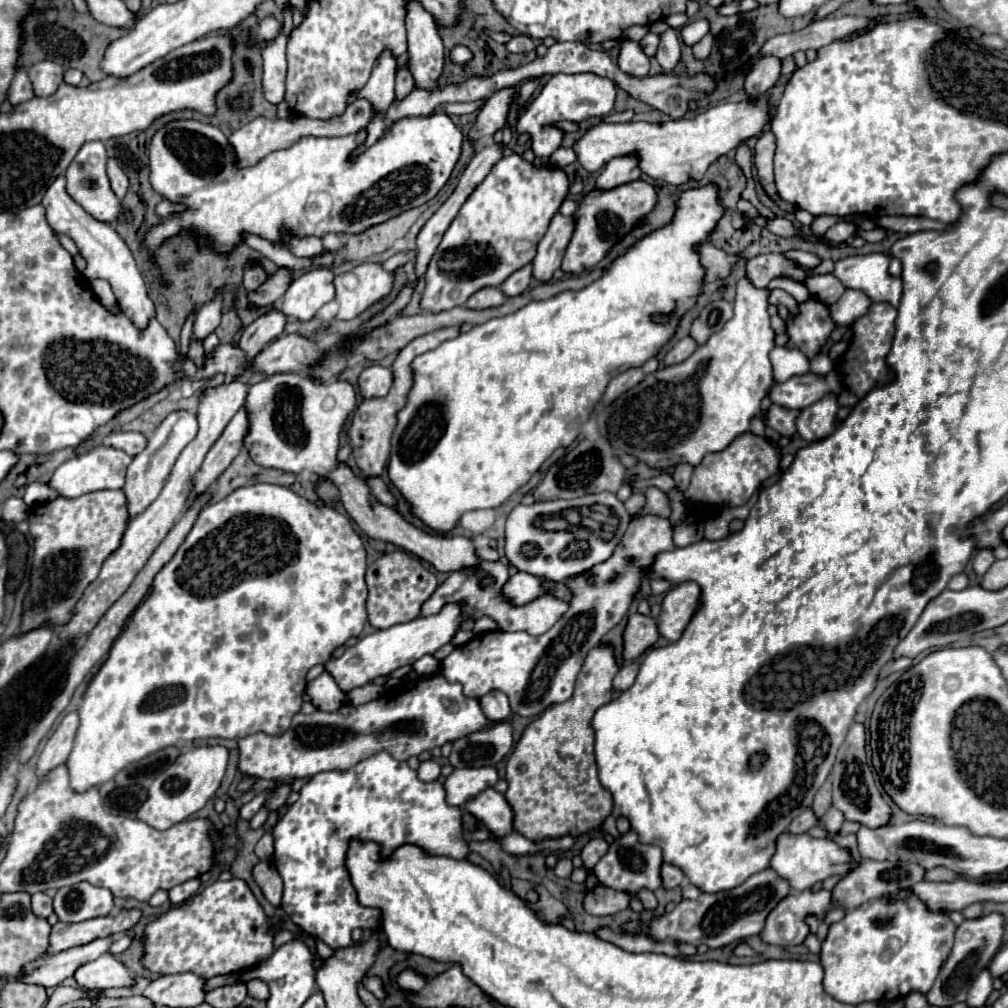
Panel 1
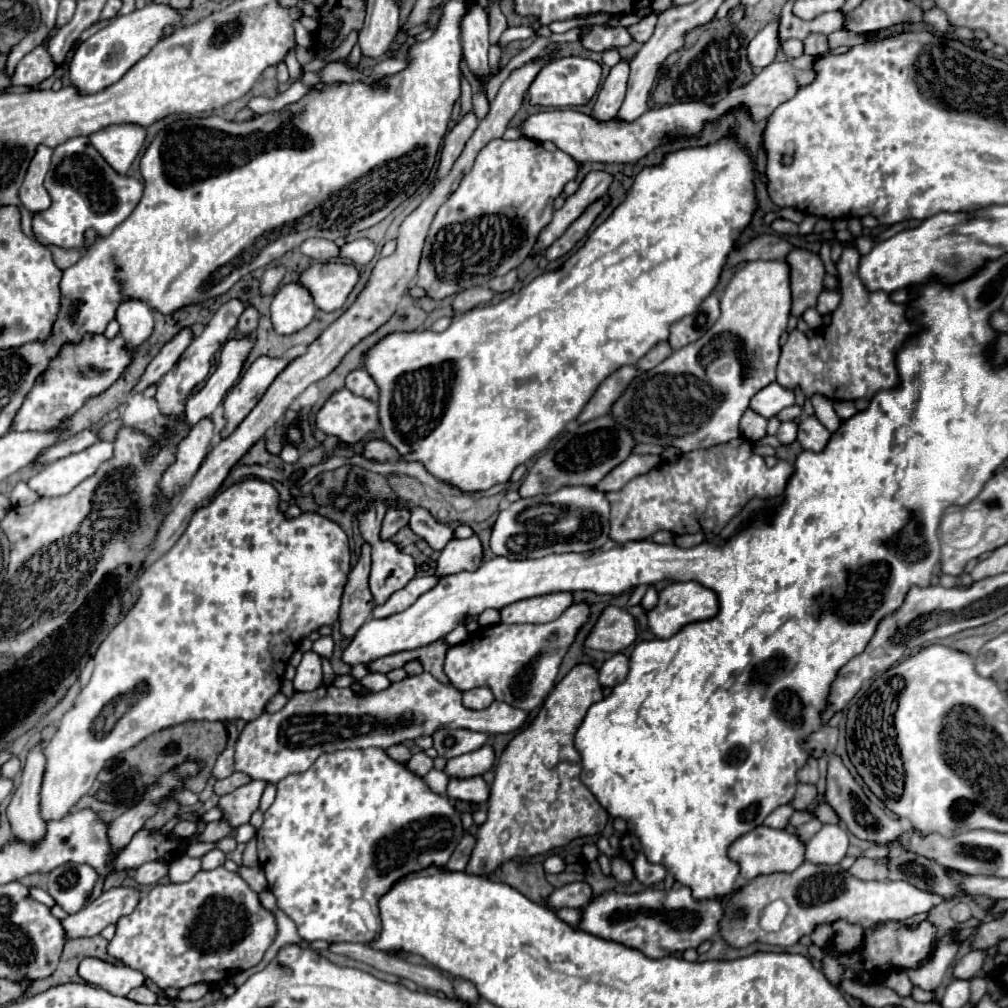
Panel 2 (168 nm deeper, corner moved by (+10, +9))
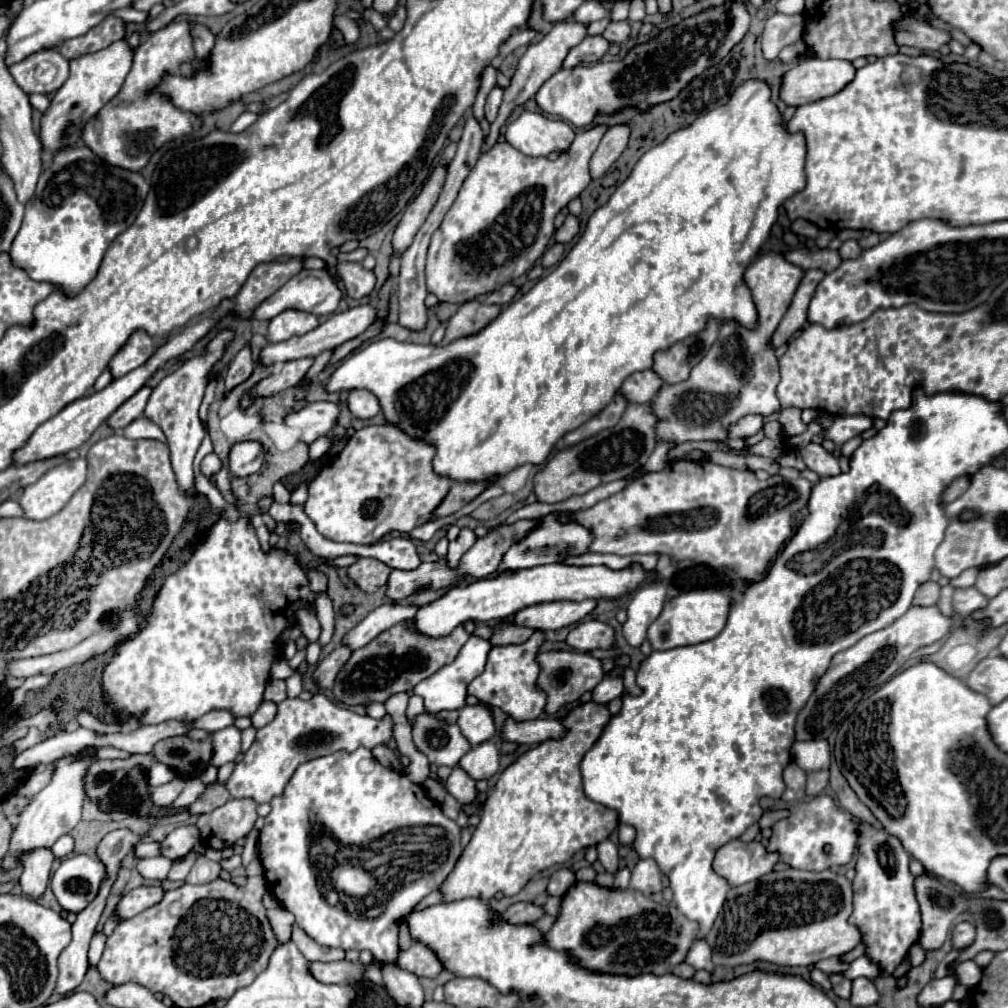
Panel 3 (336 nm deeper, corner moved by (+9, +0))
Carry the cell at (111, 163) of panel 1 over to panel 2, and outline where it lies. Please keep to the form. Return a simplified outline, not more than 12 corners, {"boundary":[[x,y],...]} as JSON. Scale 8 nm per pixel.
{"boundary":[[117,124],[89,140],[125,174],[143,146],[145,128]]}

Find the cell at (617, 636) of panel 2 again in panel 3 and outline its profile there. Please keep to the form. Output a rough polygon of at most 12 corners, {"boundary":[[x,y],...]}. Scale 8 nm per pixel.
{"boundary":[[584,621],[566,635],[576,651],[608,649],[614,629]]}

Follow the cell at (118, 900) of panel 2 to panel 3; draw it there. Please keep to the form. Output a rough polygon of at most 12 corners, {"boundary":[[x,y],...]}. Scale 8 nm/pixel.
{"boundary":[[136,887],[118,907],[118,919],[130,919],[164,897],[162,887]]}

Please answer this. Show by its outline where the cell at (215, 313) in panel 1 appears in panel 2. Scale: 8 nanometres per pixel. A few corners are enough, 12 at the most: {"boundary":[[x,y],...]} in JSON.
{"boundary":[[191,328],[161,348],[133,394],[145,390],[175,366],[193,340]]}

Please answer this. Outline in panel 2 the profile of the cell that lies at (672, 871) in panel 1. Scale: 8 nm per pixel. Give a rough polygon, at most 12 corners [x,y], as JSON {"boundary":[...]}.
{"boundary":[[641,852],[633,870],[643,886],[663,882],[663,864],[651,864]]}

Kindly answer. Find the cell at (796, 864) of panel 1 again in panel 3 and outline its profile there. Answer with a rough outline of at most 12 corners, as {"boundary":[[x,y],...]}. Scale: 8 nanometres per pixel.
{"boundary":[[728,841],[712,869],[732,887],[770,873],[778,853]]}

